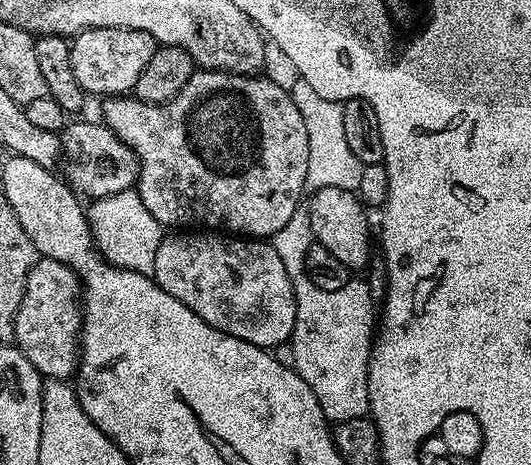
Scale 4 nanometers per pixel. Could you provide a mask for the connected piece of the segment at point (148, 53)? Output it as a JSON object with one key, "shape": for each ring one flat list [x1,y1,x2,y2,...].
{"shape":[[90,26,69,43,71,69,75,72,75,80,79,80,86,95,125,96,136,91,139,76,143,76,143,68,147,68,151,56,155,56,158,45,147,32,135,28]]}

